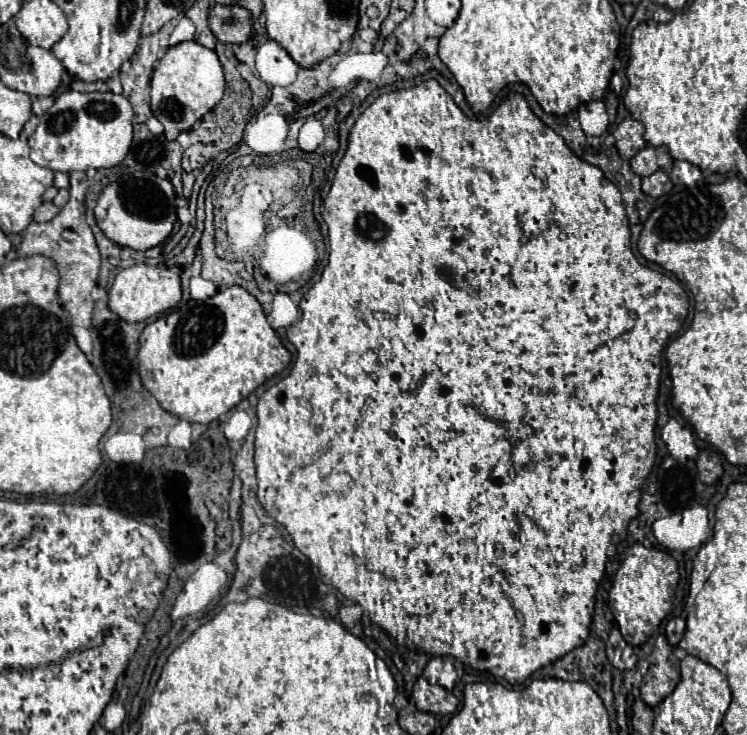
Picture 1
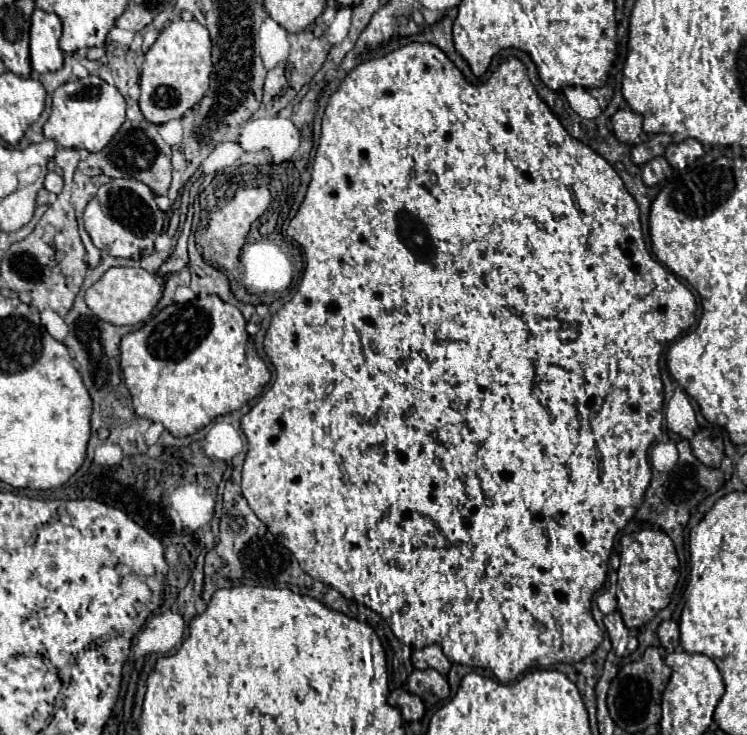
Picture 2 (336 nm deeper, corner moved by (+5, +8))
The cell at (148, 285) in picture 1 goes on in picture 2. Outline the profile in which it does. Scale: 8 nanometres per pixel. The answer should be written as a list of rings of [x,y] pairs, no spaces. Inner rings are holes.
[[[110,268],[86,290],[86,304],[104,322],[110,322],[114,326],[132,326],[152,316],[152,310],[156,308],[160,296],[162,290],[156,282],[156,276],[144,272],[144,268]]]

